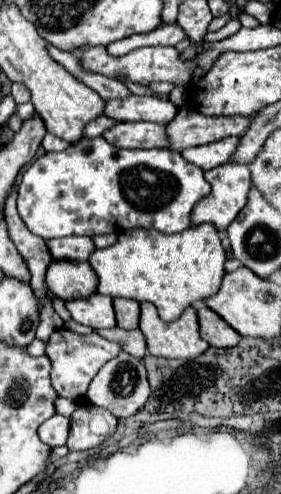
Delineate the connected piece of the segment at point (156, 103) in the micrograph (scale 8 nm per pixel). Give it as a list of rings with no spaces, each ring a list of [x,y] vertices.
[[[131,95],[127,99],[107,101],[107,117],[117,121],[153,121],[167,125],[175,119],[177,107],[159,97],[137,97]]]

